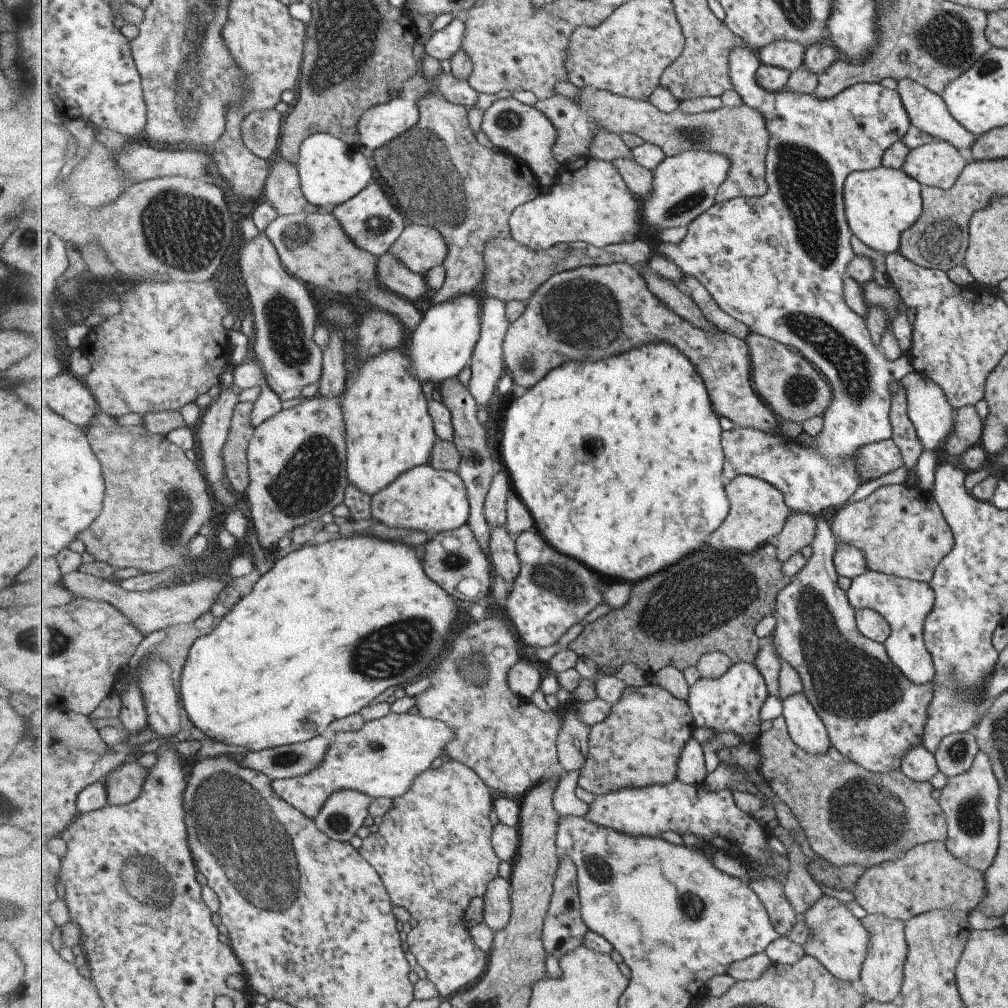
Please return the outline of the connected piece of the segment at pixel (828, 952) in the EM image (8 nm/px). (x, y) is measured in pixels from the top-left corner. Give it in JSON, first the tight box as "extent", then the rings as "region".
{"extent":[802,895,868,983],"region":[[[821,895],[802,915],[803,922],[812,932],[810,940],[802,947],[804,954],[815,957],[835,978],[848,983],[861,975],[863,957],[866,953],[868,934],[860,919],[855,919],[834,897]]]}

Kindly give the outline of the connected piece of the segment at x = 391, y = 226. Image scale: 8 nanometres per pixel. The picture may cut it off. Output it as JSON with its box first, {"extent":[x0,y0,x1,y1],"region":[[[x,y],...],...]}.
{"extent":[333,181,413,257],"region":[[[375,181],[345,204],[333,208],[335,216],[338,216],[342,227],[355,244],[378,257],[385,255],[398,242],[407,224],[413,222],[408,219],[407,211],[400,207],[399,199],[396,199],[395,195],[391,196],[391,189],[387,188],[385,183]]]}

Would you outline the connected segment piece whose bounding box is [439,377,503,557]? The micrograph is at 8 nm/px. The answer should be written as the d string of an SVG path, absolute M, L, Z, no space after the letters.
M455 377L442 382L439 388L442 396L441 402L450 408L451 414L454 417L455 434L453 442L457 445L462 456L462 461L459 467L459 474L466 482L468 496L470 497L470 519L468 522L474 530L475 536L478 538L480 545L484 548L486 555L490 556L490 536L492 528L489 521L486 519L484 502L489 492L491 481L494 476L502 470L503 463L493 460L491 452L489 452L489 444L487 444L487 430L484 424L477 420L477 412L479 412L478 401L471 394L468 387L461 384L461 380Z

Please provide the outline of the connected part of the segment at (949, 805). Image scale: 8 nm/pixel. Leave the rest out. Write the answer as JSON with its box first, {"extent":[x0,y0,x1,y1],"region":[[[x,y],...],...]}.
{"extent":[936,751,998,873],"region":[[[981,751],[967,772],[947,778],[936,800],[946,820],[947,852],[962,864],[984,873],[992,863],[998,847],[998,784],[989,759]]]}

